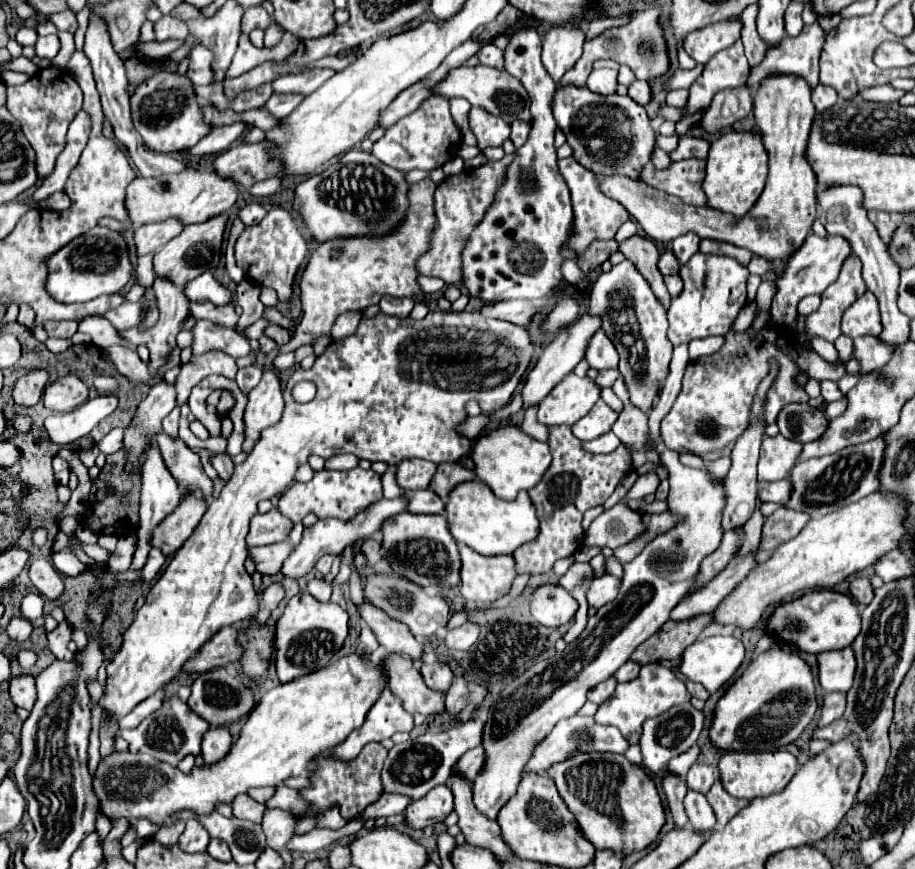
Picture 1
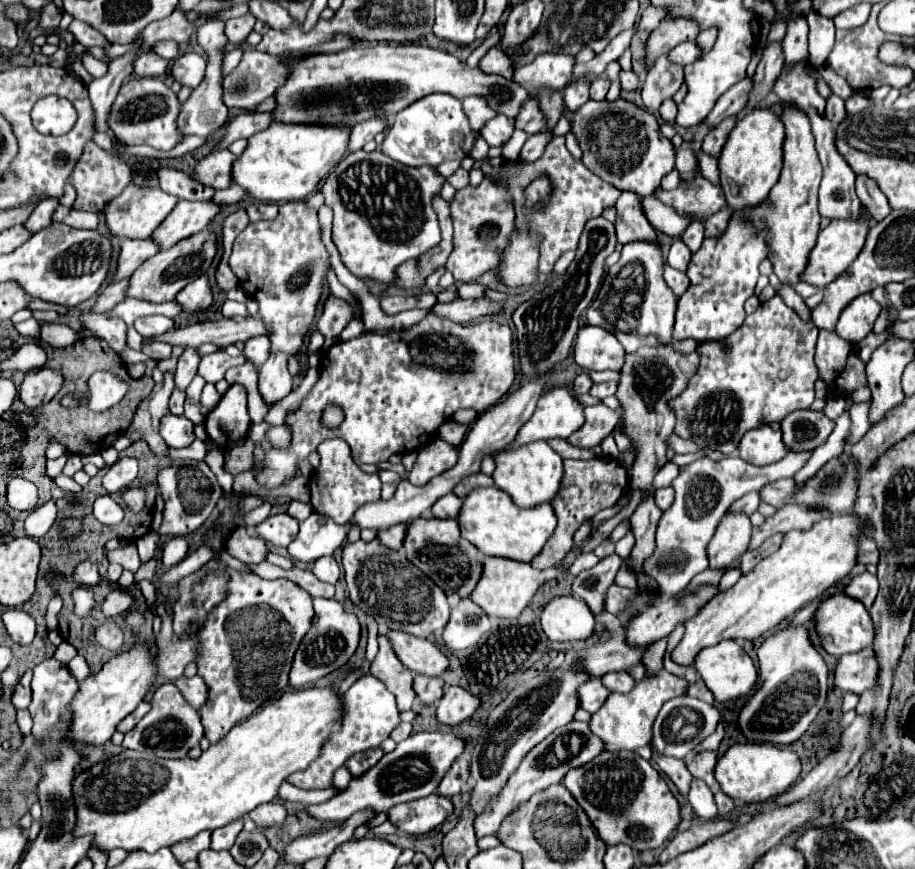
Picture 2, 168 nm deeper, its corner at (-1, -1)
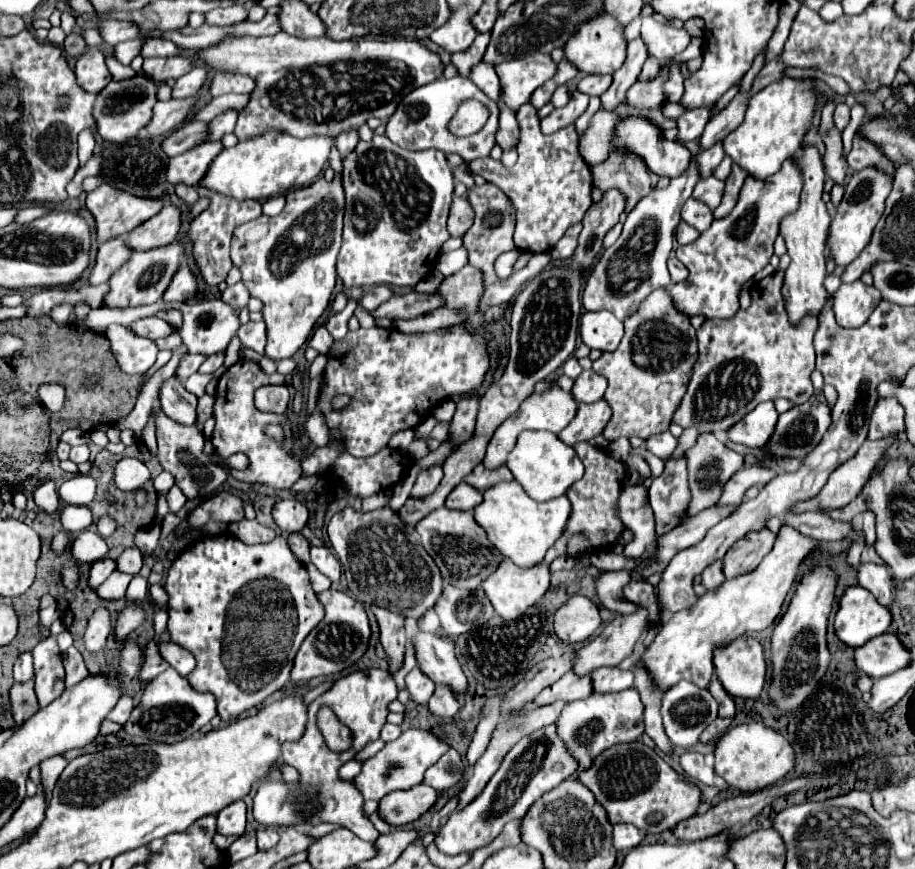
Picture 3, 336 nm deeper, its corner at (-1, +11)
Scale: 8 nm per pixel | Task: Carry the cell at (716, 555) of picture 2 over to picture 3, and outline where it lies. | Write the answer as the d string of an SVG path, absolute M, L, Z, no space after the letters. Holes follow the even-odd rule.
M716 559L712 565L708 565L702 573L702 585L708 591L714 591L720 587L720 583L724 581L724 573L722 573L722 561L724 559Z

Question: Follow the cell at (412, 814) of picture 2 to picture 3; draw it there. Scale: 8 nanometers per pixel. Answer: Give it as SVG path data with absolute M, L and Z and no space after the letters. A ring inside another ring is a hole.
M416 785L408 791L388 793L388 797L380 801L378 813L390 825L402 827L420 819L428 809L432 809L436 799L438 799L436 789L428 785Z

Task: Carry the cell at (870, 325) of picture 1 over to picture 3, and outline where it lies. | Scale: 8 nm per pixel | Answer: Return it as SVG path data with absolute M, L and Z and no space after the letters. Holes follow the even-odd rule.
M854 281L850 285L840 285L840 289L834 293L832 309L840 327L860 327L868 321L880 301L882 297L876 287Z

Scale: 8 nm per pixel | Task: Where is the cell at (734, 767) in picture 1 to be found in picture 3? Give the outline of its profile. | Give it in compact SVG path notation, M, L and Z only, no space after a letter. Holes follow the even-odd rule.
M746 723L728 729L716 743L716 773L734 789L744 793L772 787L776 781L792 773L796 755L792 745L774 729L762 723Z

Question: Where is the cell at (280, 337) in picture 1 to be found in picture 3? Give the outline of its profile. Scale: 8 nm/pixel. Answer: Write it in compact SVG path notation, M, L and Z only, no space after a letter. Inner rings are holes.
M146 317L140 321L134 321L130 325L130 329L140 335L140 337L148 337L148 339L158 339L158 337L168 337L172 335L176 329L172 329L172 325L168 325L166 321L158 319L158 317Z

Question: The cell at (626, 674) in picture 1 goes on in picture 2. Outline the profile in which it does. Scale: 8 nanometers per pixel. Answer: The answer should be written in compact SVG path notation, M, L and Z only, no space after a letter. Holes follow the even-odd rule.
M614 671L606 673L602 679L602 685L612 693L628 693L634 687L634 679L626 671Z

